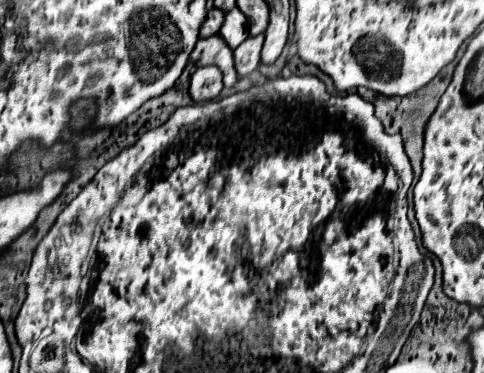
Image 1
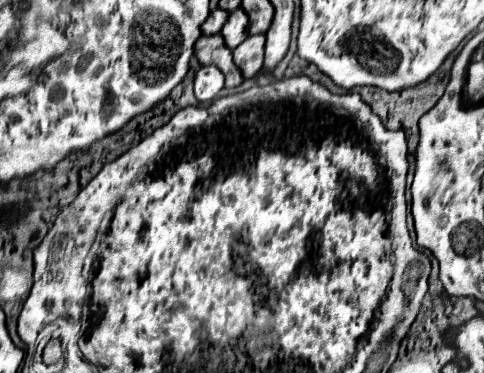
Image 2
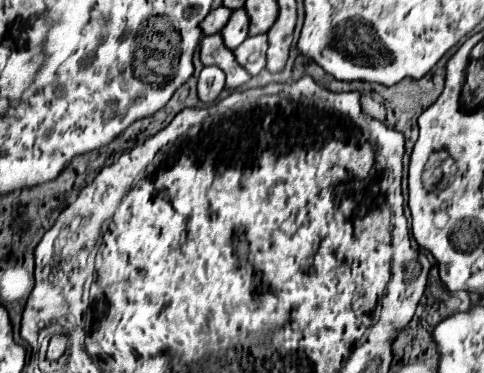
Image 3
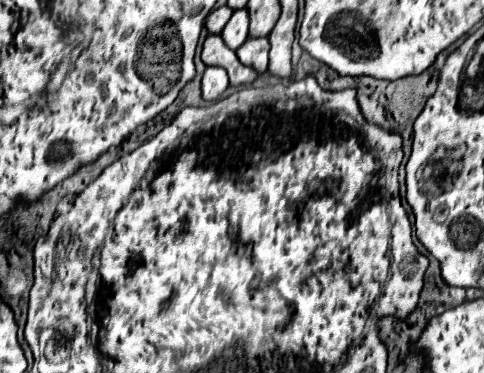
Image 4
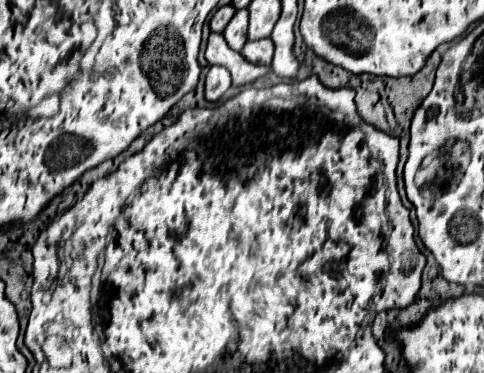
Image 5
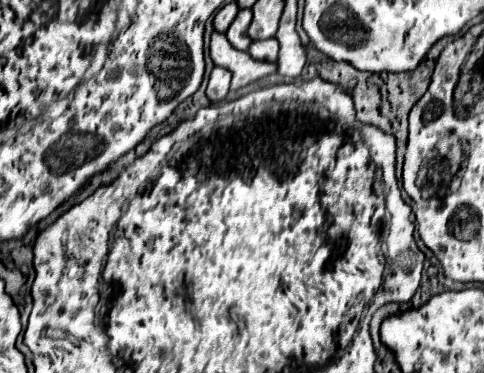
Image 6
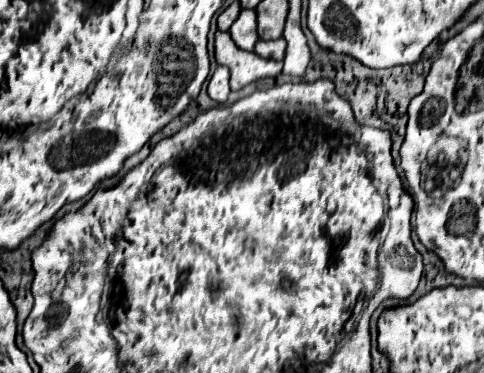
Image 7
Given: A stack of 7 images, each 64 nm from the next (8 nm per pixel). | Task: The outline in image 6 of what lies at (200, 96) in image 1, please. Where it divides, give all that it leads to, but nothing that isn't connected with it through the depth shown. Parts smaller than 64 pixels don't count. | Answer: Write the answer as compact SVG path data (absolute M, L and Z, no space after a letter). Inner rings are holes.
M216 66L210 74L210 82L208 82L208 88L206 88L206 96L212 100L212 102L222 102L228 94L228 86L230 86L230 72Z

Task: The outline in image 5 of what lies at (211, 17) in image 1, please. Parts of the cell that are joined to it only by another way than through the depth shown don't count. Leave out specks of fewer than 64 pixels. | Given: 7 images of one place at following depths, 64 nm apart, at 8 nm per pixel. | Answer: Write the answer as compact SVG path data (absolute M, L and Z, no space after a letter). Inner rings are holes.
M232 4L218 8L218 12L216 12L216 14L212 16L212 20L210 20L210 28L212 28L212 32L224 32L226 24L232 20L234 14L236 14L236 8L234 8Z

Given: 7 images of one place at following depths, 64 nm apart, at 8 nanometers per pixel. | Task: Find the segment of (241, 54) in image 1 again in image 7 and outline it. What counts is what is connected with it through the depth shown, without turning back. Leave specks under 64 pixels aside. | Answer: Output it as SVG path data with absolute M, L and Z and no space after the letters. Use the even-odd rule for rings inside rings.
M278 38L278 40L260 40L254 48L254 52L262 58L272 58L272 60L284 60L284 52L286 52L286 40Z

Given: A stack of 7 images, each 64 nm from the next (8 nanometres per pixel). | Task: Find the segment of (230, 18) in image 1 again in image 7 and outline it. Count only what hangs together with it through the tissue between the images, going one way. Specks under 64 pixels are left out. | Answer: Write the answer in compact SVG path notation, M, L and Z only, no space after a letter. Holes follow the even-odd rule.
M242 10L238 20L232 24L230 28L230 34L232 34L232 40L244 48L244 50L254 50L256 42L260 40L258 38L258 30L256 30L256 22L258 22L258 16L254 10Z

